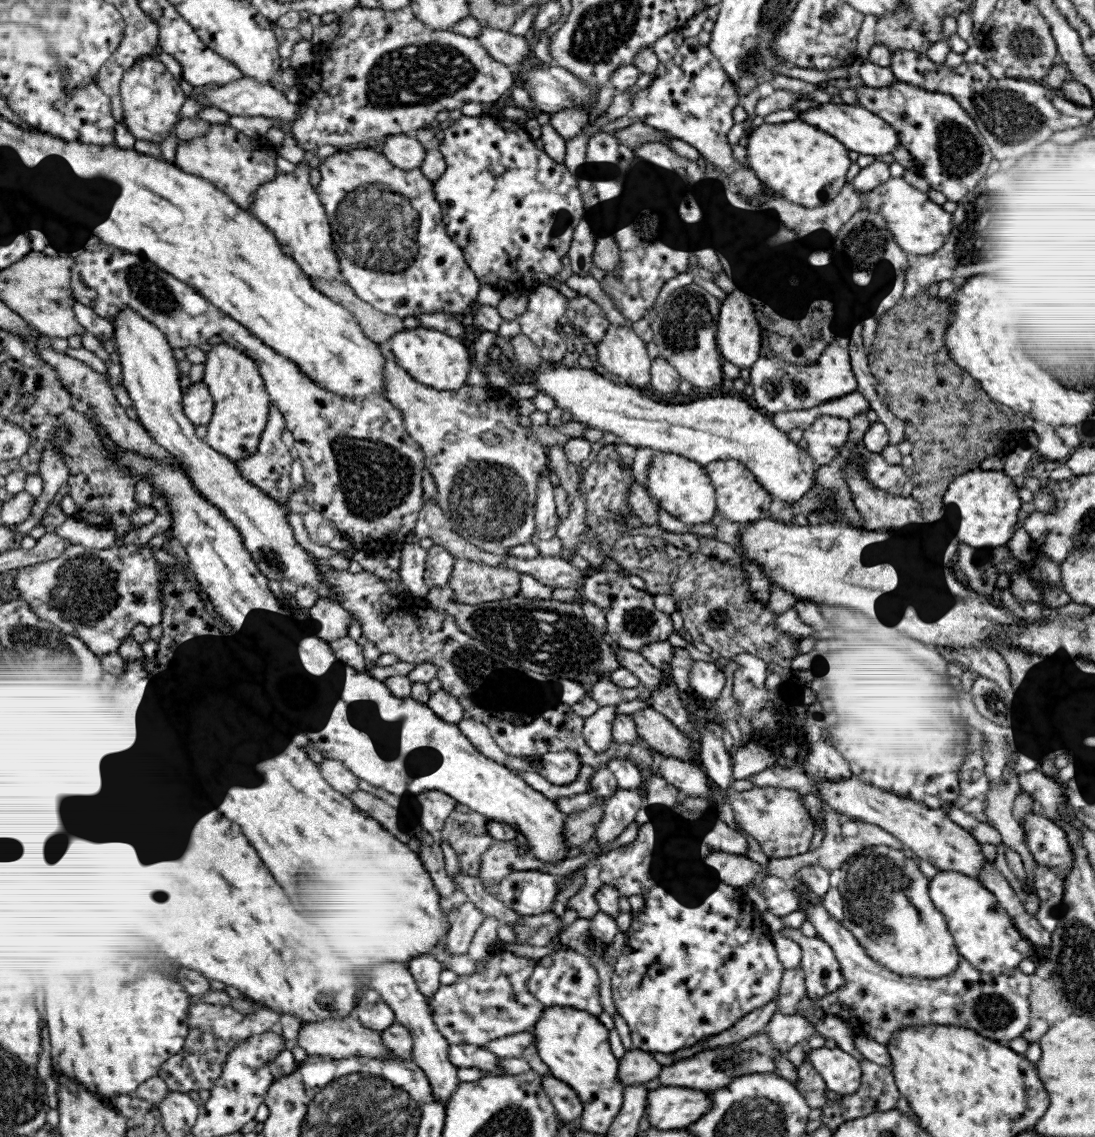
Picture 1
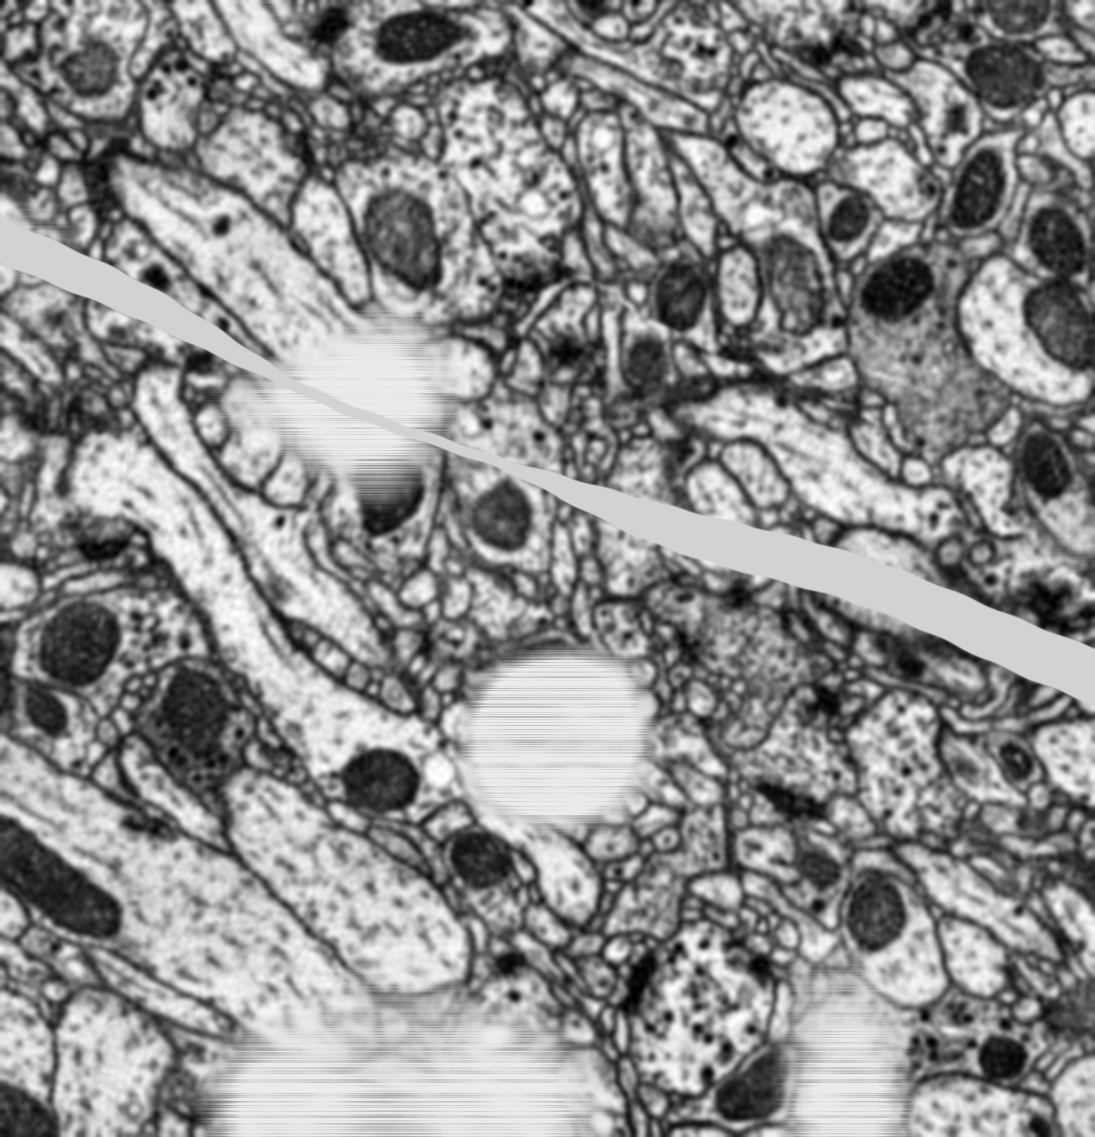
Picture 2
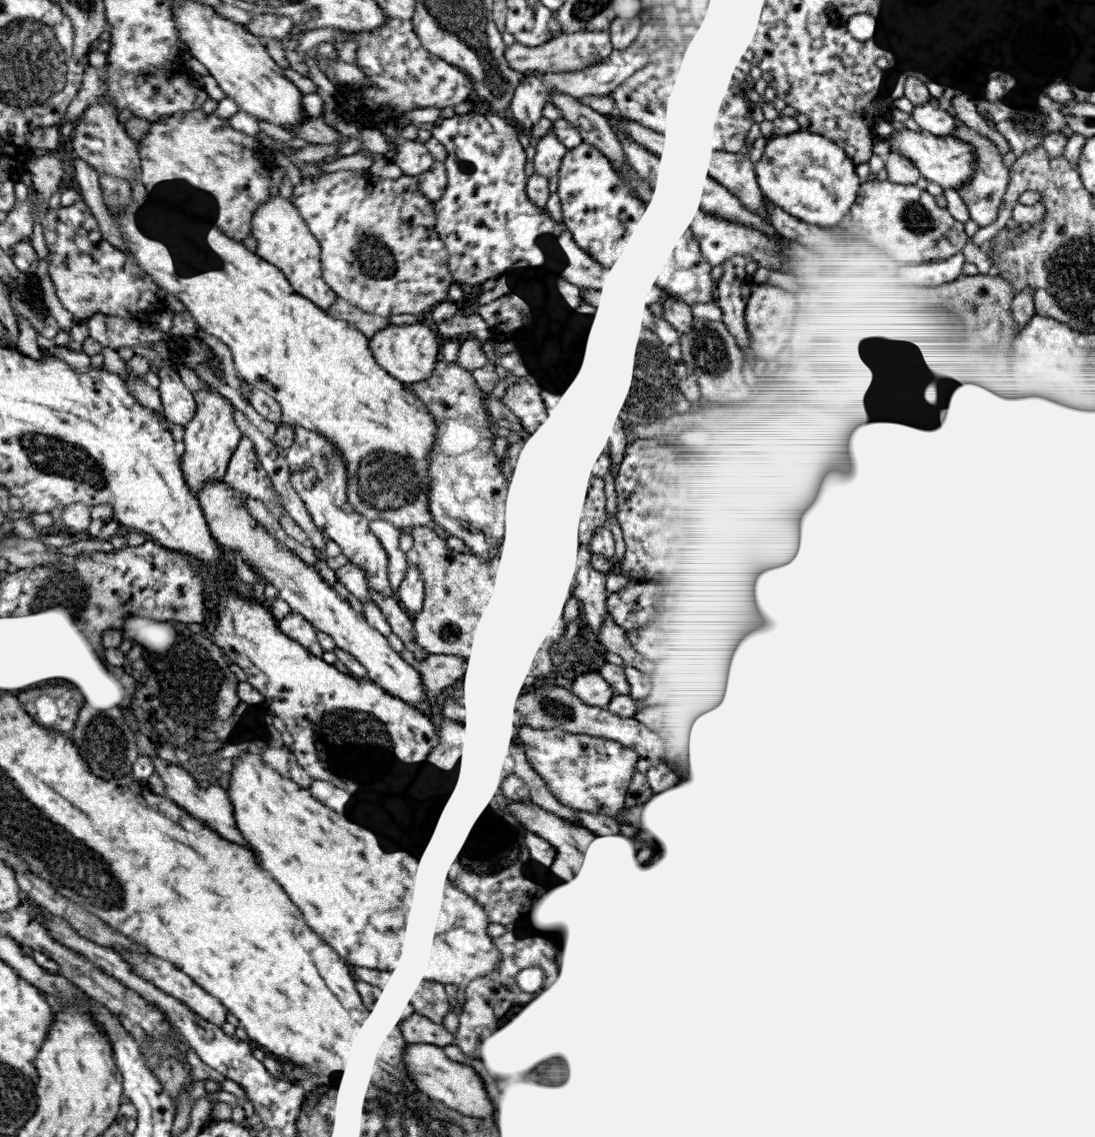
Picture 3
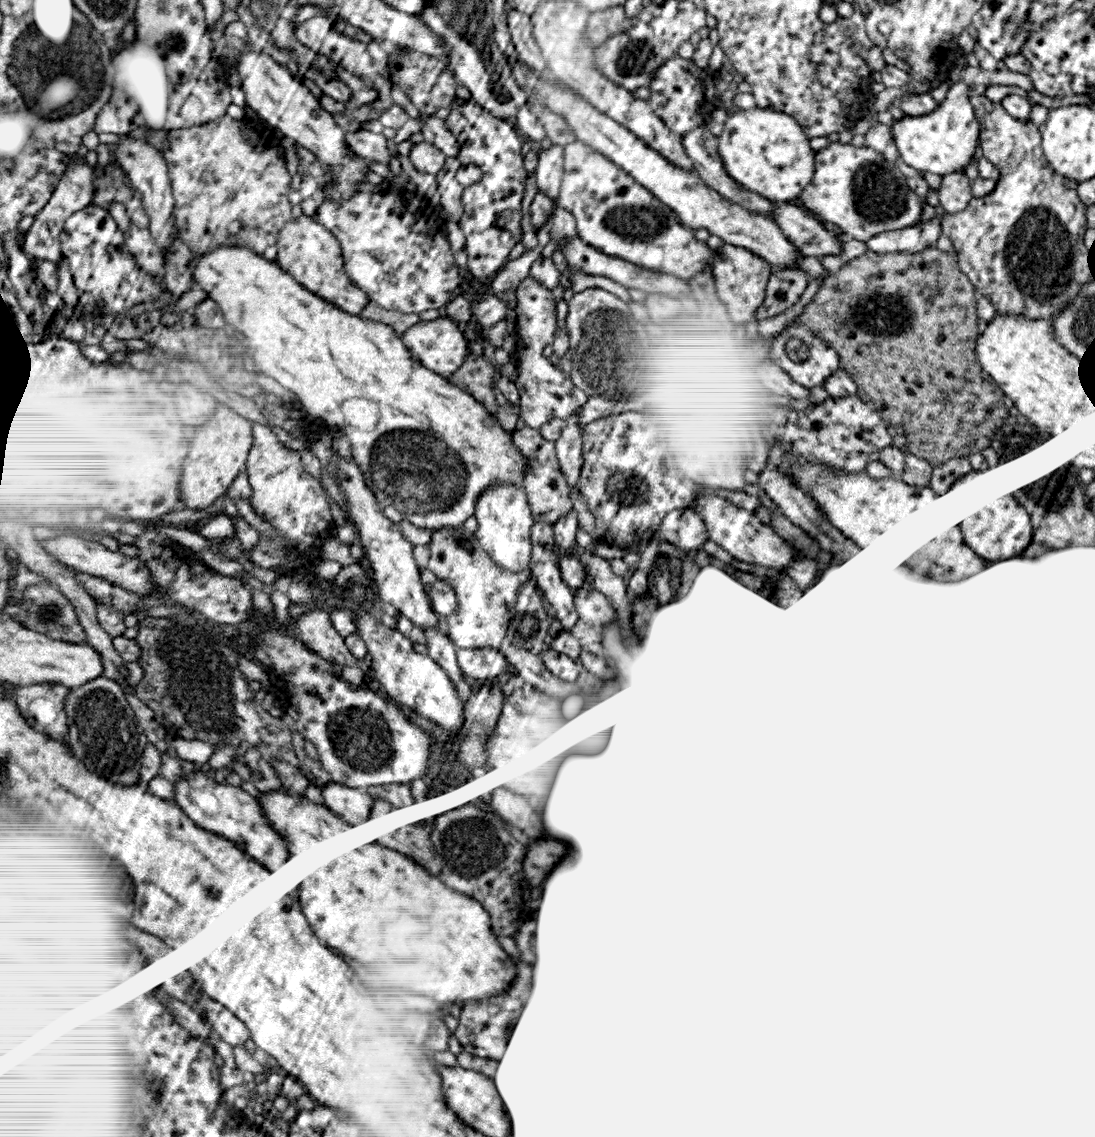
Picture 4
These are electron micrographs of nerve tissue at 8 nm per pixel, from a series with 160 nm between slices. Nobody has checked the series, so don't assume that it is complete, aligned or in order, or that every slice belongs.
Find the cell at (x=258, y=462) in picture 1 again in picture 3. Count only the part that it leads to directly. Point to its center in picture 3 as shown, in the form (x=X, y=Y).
(x=245, y=473)

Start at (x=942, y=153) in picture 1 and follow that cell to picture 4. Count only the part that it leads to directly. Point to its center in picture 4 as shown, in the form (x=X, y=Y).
(x=955, y=193)

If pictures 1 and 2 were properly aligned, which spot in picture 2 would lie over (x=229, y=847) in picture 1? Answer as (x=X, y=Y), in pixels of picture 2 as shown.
(x=236, y=881)

